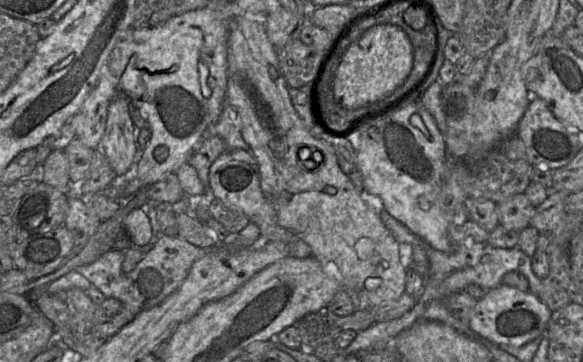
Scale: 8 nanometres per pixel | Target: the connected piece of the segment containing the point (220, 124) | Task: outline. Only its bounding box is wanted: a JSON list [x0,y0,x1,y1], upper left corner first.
[203,101,250,151]

